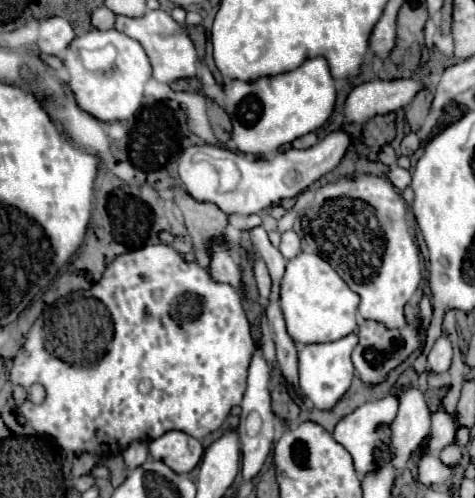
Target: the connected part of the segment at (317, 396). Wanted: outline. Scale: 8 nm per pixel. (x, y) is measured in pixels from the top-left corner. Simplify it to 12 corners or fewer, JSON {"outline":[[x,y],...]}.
{"outline":[[355,333],[299,351],[299,387],[317,409],[349,389]]}

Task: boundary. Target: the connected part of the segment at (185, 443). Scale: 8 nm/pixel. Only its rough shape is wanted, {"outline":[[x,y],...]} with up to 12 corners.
{"outline":[[183,431],[153,439],[149,451],[175,473],[189,473],[203,455]]}

